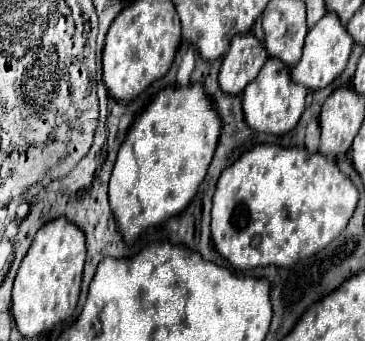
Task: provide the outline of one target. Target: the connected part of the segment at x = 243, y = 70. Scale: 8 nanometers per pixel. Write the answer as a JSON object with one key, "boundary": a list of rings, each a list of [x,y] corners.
{"boundary":[[[251,32],[233,36],[229,52],[225,54],[219,70],[221,90],[233,96],[241,94],[243,88],[255,80],[267,58],[267,50]]]}

